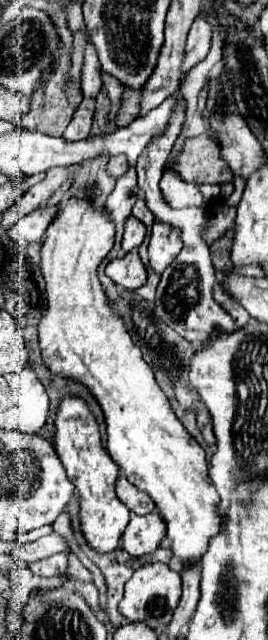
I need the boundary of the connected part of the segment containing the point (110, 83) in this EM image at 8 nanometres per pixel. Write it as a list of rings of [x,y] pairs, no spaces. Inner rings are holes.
[[[103,72],[103,86],[107,88],[107,92],[109,92],[109,98],[111,98],[111,114],[109,114],[109,120],[113,122],[115,120],[115,112],[117,112],[117,108],[119,108],[119,102],[121,102],[121,94],[123,94],[123,86],[115,80],[115,78],[111,78],[109,74],[105,74]]]

